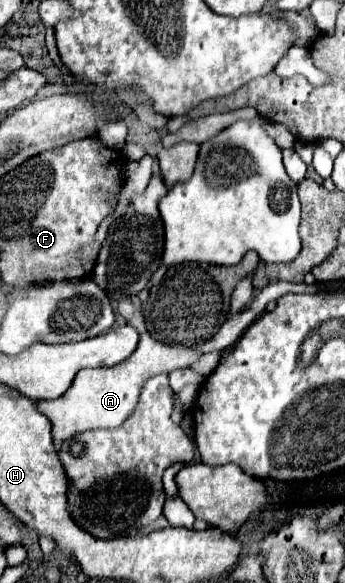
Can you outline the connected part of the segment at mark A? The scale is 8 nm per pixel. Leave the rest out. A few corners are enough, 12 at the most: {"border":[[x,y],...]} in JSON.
{"border":[[146,331],[116,367],[82,369],[66,395],[38,401],[56,443],[122,425],[144,383],[186,369],[196,347]]}

